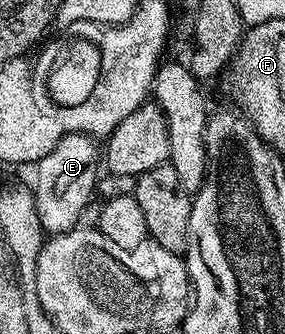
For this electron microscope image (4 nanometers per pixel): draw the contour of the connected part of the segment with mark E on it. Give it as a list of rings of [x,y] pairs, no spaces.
[[[65,135],[52,153],[45,155],[36,165],[38,180],[32,183],[36,209],[42,229],[46,233],[73,231],[79,226],[84,209],[92,202],[90,195],[98,183],[100,147],[88,135]]]

